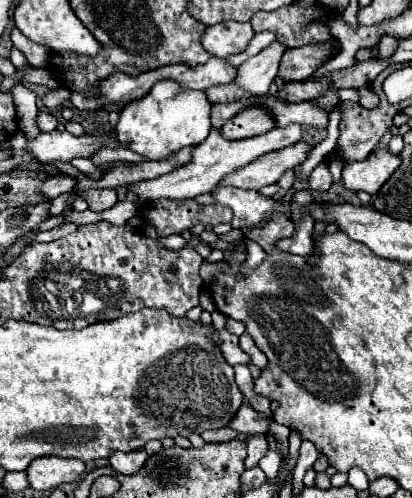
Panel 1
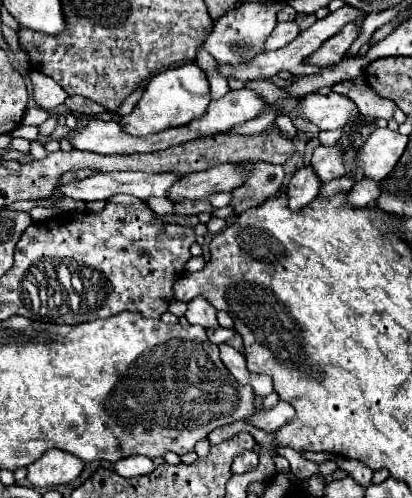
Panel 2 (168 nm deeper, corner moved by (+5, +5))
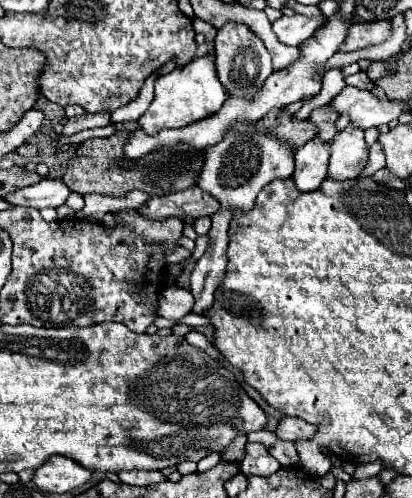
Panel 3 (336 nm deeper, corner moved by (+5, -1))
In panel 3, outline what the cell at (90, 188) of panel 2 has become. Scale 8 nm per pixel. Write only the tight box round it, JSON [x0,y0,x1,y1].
[6,179,70,209]

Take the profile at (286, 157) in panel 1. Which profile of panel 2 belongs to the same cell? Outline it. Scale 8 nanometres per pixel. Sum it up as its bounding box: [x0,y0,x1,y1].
[168,163,246,203]

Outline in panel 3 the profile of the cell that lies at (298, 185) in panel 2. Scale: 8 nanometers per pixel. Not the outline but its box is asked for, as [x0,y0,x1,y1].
[292,137,328,193]

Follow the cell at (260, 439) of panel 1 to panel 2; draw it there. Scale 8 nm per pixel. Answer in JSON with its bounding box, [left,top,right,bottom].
[232,451,258,475]

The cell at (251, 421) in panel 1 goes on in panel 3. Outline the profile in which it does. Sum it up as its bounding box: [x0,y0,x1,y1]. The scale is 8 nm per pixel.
[276,417,316,441]

